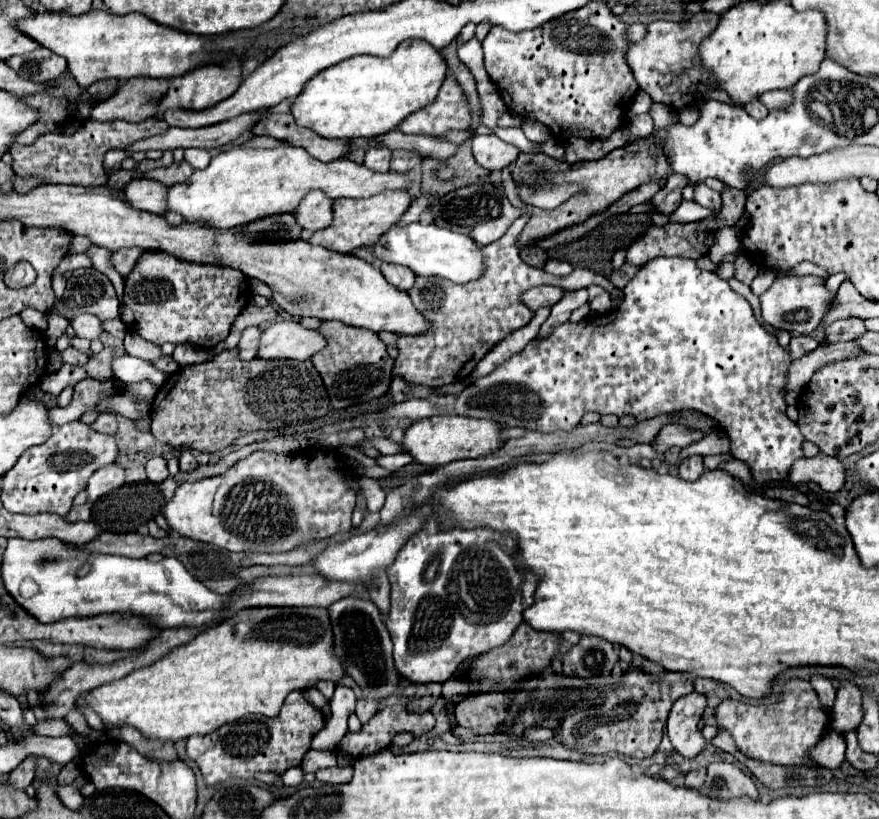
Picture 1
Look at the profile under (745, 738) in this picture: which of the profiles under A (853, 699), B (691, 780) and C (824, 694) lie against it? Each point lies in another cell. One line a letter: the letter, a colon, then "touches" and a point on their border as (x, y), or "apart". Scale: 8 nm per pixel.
A: touches (831, 720)
B: apart
C: touches (818, 698)

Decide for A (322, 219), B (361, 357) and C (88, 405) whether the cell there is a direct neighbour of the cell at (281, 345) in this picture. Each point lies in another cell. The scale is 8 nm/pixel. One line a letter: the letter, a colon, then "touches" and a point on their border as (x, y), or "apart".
A: apart
B: touches (325, 342)
C: apart

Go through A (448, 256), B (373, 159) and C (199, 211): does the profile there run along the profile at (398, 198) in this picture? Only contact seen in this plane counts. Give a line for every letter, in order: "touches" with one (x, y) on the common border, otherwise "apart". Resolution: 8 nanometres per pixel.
A: touches (383, 233)
B: apart
C: touches (371, 195)

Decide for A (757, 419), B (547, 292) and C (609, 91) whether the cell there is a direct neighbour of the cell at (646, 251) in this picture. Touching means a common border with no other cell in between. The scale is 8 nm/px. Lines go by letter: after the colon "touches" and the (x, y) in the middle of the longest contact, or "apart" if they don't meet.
A: touches (667, 256)
B: apart
C: apart

